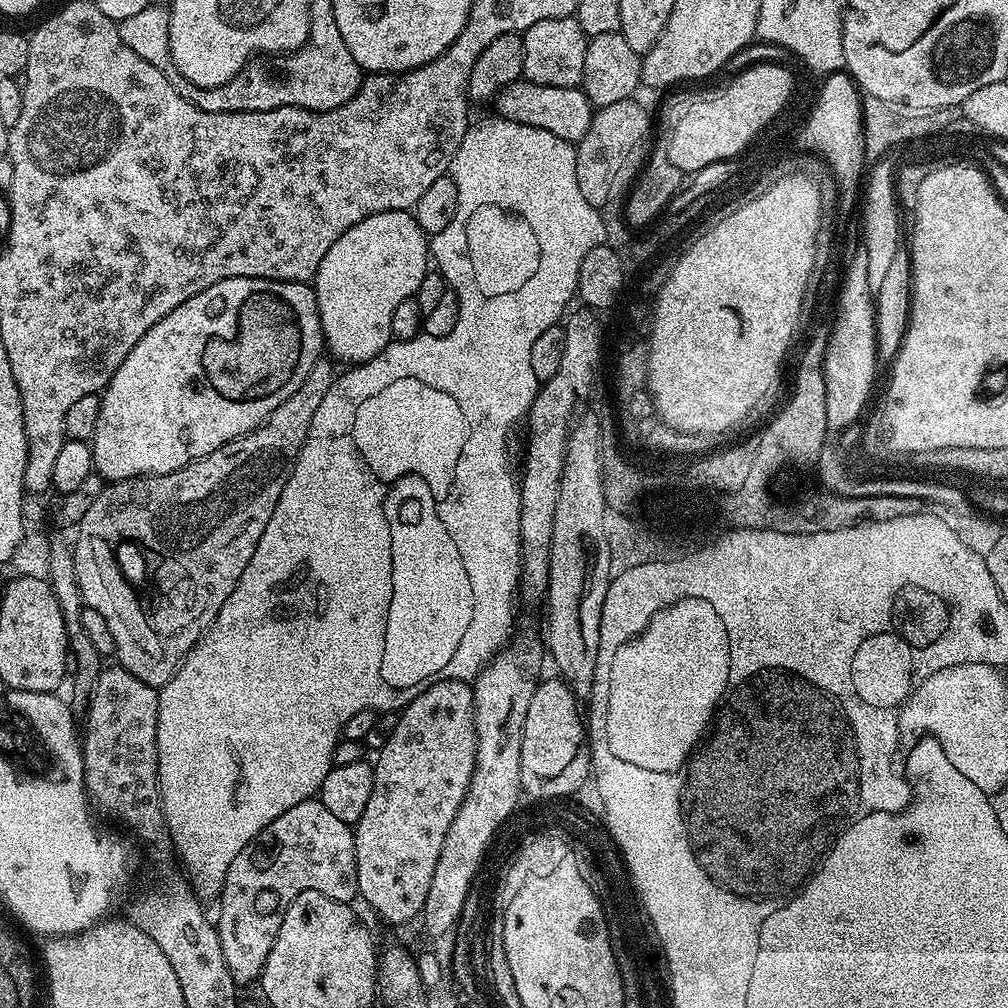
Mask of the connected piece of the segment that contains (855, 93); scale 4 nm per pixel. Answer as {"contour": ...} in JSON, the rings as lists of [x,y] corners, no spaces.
{"contour":[[[841,70],[823,77],[824,85],[816,96],[816,105],[807,113],[808,131],[807,143],[823,149],[824,154],[831,160],[840,181],[844,184],[844,191],[839,194],[841,205],[857,203],[856,191],[862,188],[862,177],[866,172],[864,157],[864,128],[863,110],[861,108],[862,92],[855,80],[847,71]]]}

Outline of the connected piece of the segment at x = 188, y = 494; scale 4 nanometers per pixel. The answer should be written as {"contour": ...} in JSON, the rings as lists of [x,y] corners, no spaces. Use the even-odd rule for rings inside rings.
{"contour":[[[327,359],[317,360],[316,365],[310,370],[310,374],[306,374],[306,382],[302,382],[302,386],[298,386],[298,390],[294,390],[294,394],[290,394],[290,398],[286,398],[286,402],[282,402],[282,406],[278,406],[278,410],[270,413],[263,424],[255,428],[254,431],[247,432],[244,436],[230,441],[229,444],[224,444],[218,450],[214,450],[202,458],[192,460],[186,466],[182,466],[170,474],[135,476],[129,480],[117,480],[109,483],[100,491],[98,498],[94,498],[90,510],[86,510],[86,518],[82,518],[78,531],[75,533],[75,535],[77,534],[76,544],[74,543],[72,554],[76,567],[76,581],[80,587],[80,594],[84,597],[85,605],[98,610],[98,614],[102,614],[102,618],[106,618],[106,626],[110,630],[110,634],[114,634],[114,646],[116,647],[114,656],[115,659],[120,659],[119,667],[125,672],[134,674],[134,678],[146,682],[157,690],[163,688],[166,682],[170,682],[172,675],[180,669],[181,664],[188,657],[188,651],[204,637],[208,627],[214,622],[218,610],[222,610],[222,602],[226,602],[226,598],[230,598],[230,590],[234,590],[234,586],[238,586],[238,578],[242,578],[242,570],[246,570],[246,562],[250,562],[250,558],[254,554],[254,546],[258,546],[258,538],[262,538],[262,530],[266,530],[266,522],[270,522],[270,514],[274,514],[274,506],[278,506],[278,498],[282,494],[286,482],[292,476],[300,447],[304,445],[304,440],[308,437],[310,421],[314,419],[318,405],[322,403],[322,398],[326,398],[330,386],[337,378],[337,369],[332,369],[333,361]]]}

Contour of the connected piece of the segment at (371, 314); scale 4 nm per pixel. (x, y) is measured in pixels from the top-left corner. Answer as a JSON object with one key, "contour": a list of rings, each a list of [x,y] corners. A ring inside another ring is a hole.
{"contour":[[[379,212],[362,218],[358,226],[350,226],[350,230],[346,230],[330,250],[326,250],[326,258],[322,258],[314,277],[316,305],[327,351],[332,351],[331,355],[337,361],[345,360],[348,366],[365,364],[377,356],[393,339],[394,310],[398,310],[400,303],[415,297],[418,286],[422,286],[422,278],[429,270],[430,240],[418,226],[415,215]]]}

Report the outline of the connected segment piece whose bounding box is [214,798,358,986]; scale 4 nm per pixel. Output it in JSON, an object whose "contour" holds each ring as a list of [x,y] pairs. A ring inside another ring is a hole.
{"contour":[[[319,798],[303,800],[298,806],[290,806],[286,814],[278,814],[226,870],[226,882],[218,901],[220,917],[215,917],[214,923],[222,942],[222,958],[226,958],[226,966],[237,985],[259,981],[284,912],[293,898],[303,892],[321,892],[343,904],[355,901],[358,896],[353,829],[330,814]]]}

